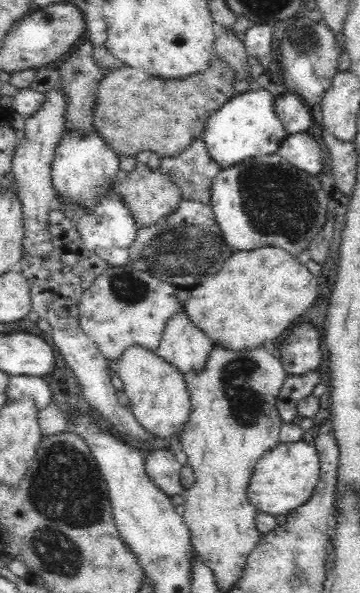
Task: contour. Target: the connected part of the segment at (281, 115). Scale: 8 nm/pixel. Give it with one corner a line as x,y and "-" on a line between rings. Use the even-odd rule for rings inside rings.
283,92
275,96
274,111
288,135
306,133
309,124
312,124
309,107
293,93

